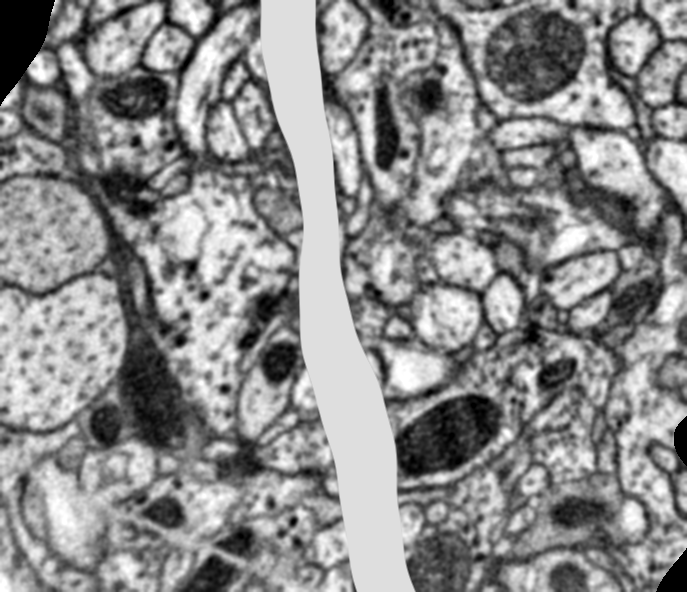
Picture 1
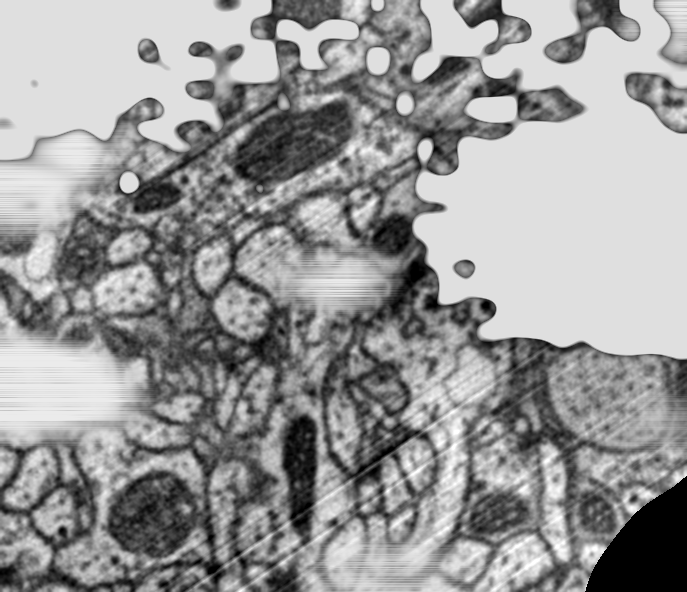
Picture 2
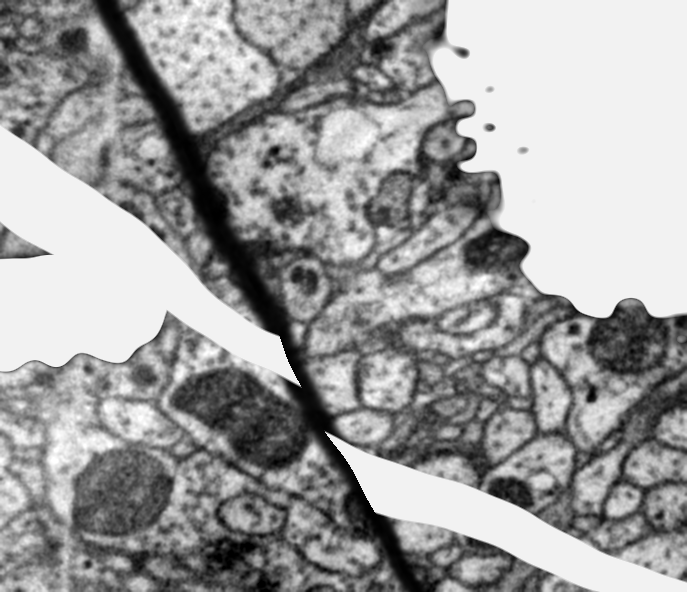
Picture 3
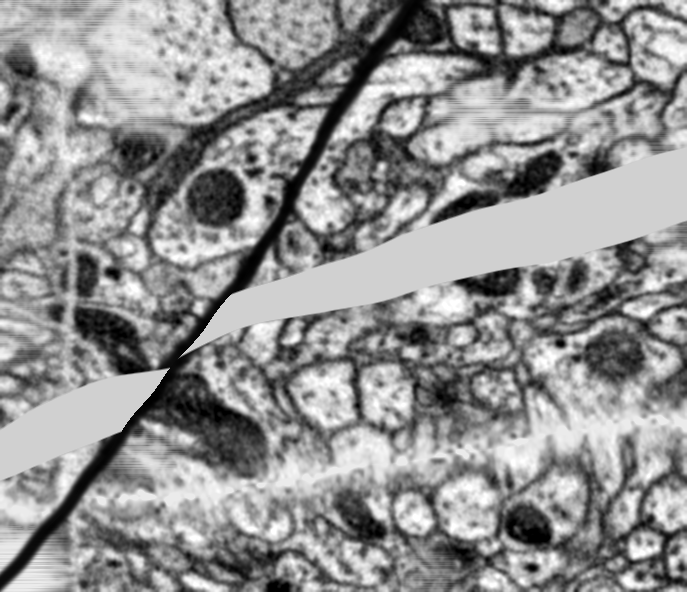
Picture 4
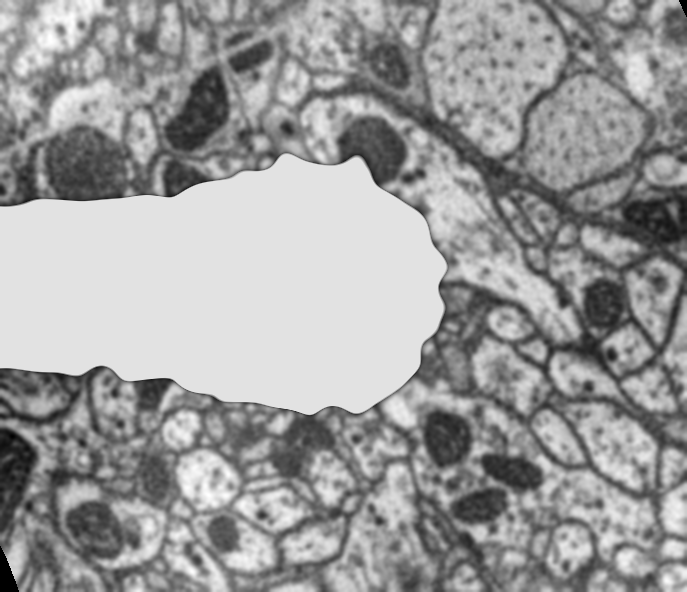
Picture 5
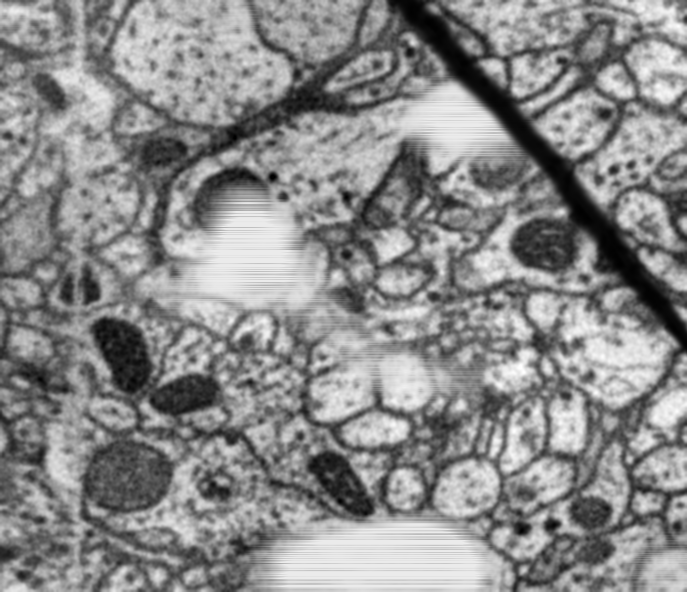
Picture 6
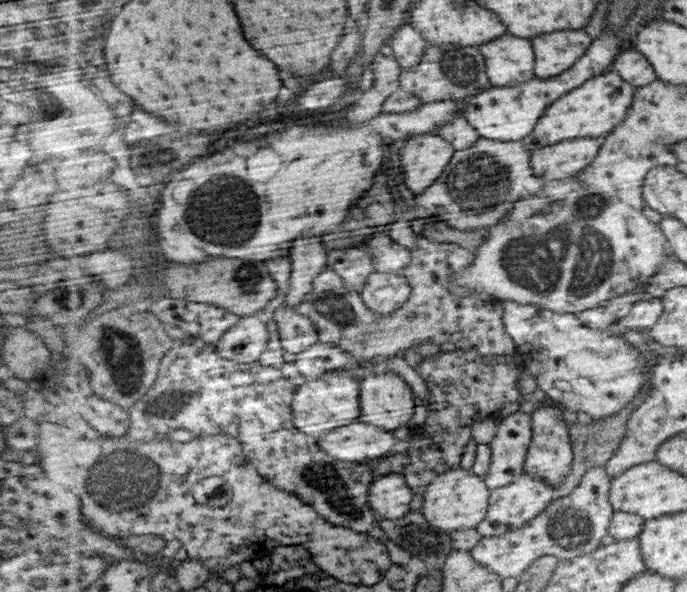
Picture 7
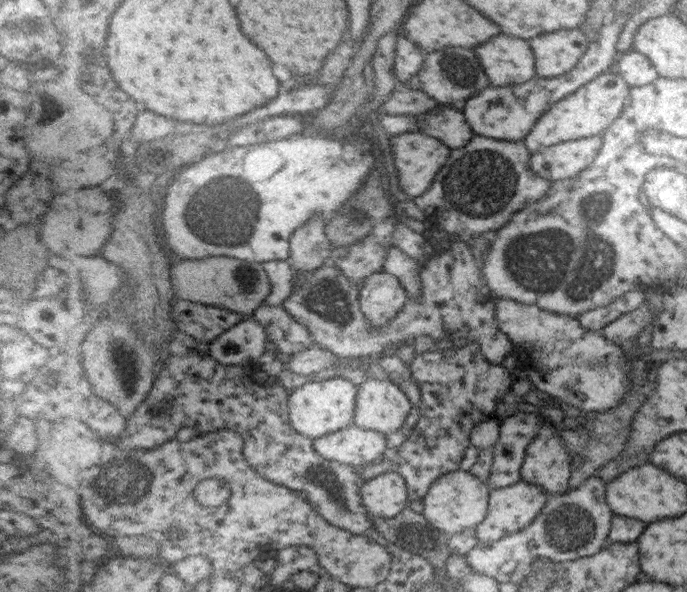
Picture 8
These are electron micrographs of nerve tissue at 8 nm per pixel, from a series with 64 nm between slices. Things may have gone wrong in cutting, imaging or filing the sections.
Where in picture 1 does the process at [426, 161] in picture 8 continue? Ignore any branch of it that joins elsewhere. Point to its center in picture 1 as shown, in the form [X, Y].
[226, 139]

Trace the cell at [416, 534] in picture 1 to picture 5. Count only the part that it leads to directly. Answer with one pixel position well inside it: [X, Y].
[142, 142]

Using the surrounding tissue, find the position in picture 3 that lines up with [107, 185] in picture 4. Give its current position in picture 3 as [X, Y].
[155, 144]

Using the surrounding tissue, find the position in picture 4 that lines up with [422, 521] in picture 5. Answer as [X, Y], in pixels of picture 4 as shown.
[565, 326]

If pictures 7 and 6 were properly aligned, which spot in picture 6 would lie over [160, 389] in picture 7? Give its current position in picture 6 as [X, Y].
[164, 386]

